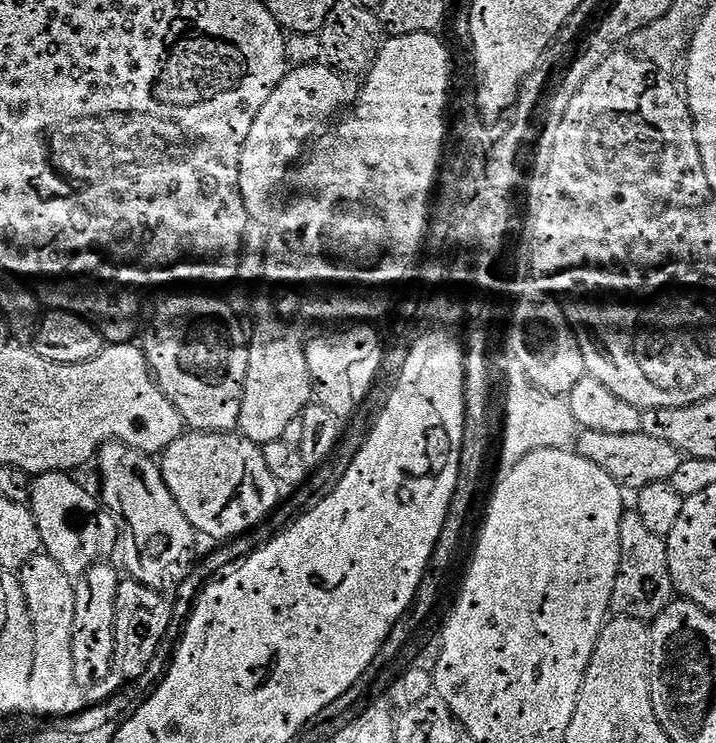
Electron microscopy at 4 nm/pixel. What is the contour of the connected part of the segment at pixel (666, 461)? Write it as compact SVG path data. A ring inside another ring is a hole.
M588 432L588 448L586 454L590 462L602 466L610 478L619 484L621 489L639 490L650 486L654 482L667 480L671 482L678 466L686 458L683 452L678 451L670 442L661 442L659 438L650 438L645 432L634 434L602 434L601 432Z

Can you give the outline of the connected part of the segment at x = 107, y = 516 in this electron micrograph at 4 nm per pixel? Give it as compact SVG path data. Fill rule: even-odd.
M67 472L37 475L32 482L30 507L38 522L38 534L43 551L50 558L54 558L54 562L58 562L58 566L62 566L62 570L66 570L68 576L82 578L95 564L107 561L108 555L115 548L117 551L122 540L122 528L115 515L102 503L101 497L91 496L74 477L76 476Z

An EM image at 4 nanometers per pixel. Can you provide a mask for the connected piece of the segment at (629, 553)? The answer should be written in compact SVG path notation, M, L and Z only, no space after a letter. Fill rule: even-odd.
M635 510L625 511L620 527L620 569L612 591L611 615L651 622L657 620L673 600L667 539L652 533Z

